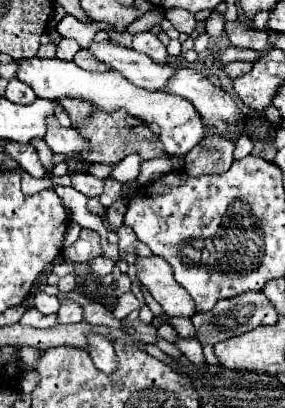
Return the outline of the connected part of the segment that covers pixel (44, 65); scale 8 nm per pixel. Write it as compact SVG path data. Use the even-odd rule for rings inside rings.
M32 57L32 59L18 61L16 79L30 85L34 89L34 93L42 99L56 101L56 99L62 99L64 95L70 95L76 99L84 99L84 101L100 107L102 111L126 109L132 117L144 121L144 123L156 123L162 129L160 141L162 141L166 153L170 153L170 155L186 155L208 133L208 127L200 121L200 115L194 111L194 107L192 107L192 103L188 103L188 99L176 97L172 93L140 89L140 87L128 83L128 79L124 79L116 71L90 73L90 71L76 67L74 61L60 61L56 57L54 59Z

